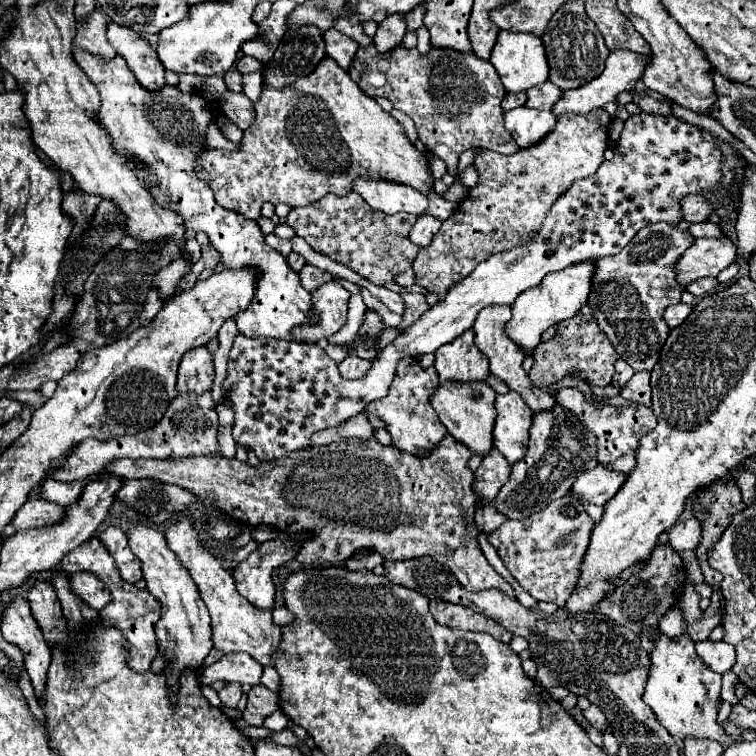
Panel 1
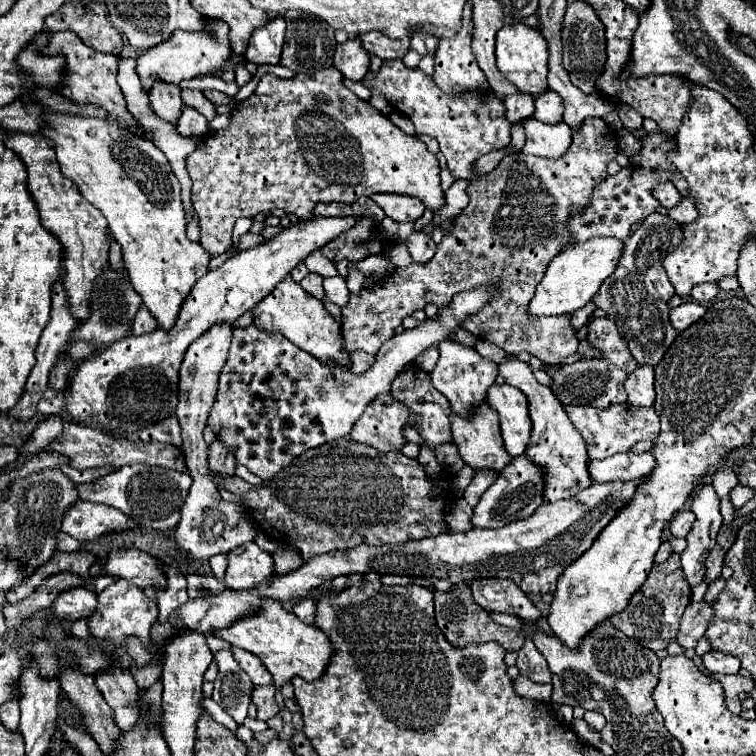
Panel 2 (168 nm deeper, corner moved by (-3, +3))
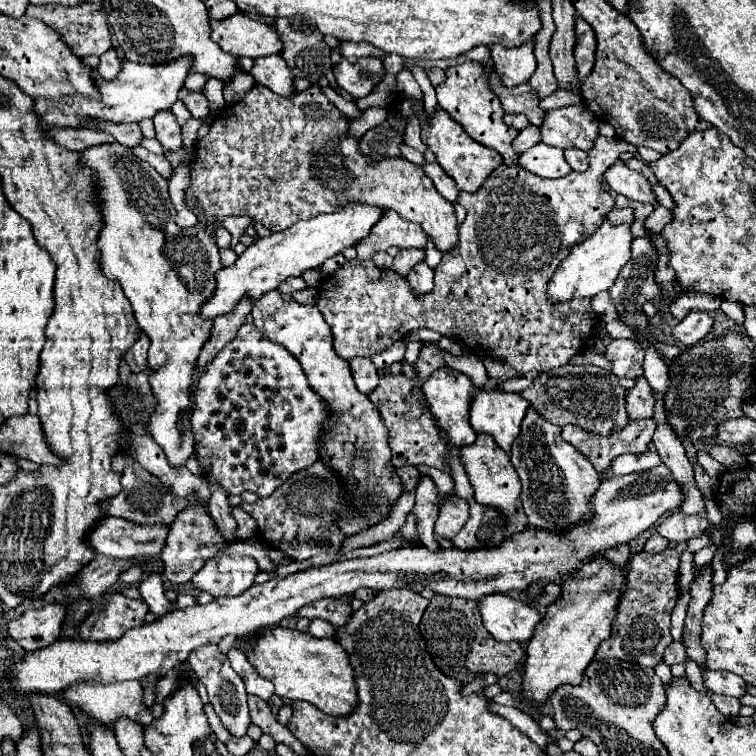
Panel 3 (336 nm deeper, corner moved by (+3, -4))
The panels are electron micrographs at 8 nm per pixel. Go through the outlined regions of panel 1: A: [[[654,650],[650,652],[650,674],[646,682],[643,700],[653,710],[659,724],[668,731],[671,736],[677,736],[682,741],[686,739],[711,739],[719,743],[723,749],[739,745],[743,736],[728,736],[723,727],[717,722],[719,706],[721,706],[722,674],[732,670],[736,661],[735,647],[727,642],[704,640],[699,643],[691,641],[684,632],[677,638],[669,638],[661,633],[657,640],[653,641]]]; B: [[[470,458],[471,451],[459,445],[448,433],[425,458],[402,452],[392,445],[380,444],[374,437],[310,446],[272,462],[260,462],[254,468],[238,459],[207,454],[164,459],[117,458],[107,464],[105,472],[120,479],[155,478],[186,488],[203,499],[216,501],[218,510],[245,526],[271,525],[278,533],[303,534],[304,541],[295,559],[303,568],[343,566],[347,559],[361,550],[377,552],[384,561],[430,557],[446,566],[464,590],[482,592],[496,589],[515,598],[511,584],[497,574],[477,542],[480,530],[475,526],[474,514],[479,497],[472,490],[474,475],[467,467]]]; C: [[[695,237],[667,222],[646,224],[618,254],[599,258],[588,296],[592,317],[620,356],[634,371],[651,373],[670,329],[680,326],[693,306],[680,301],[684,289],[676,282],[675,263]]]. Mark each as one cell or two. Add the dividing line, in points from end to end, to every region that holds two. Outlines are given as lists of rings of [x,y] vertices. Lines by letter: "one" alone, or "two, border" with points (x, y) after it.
A: two, border (696, 643), (694, 646), (695, 652), (702, 663), (721, 674)
B: one
C: two, border (680, 301), (669, 305), (662, 313), (665, 323), (670, 328)

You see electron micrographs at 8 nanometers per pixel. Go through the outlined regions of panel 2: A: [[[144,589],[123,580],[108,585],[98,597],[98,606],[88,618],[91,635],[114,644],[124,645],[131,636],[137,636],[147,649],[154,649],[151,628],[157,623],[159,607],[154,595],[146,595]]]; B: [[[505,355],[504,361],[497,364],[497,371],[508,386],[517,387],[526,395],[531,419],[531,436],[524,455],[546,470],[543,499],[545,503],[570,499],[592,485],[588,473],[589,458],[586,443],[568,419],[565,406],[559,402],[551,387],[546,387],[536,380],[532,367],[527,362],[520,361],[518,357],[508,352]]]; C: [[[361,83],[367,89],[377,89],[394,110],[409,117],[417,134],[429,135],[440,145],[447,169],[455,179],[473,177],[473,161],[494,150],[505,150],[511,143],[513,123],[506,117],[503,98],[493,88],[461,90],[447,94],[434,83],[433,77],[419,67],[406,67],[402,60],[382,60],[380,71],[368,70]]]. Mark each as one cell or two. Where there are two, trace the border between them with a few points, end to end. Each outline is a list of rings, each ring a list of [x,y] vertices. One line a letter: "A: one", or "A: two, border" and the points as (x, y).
A: one
B: one
C: one

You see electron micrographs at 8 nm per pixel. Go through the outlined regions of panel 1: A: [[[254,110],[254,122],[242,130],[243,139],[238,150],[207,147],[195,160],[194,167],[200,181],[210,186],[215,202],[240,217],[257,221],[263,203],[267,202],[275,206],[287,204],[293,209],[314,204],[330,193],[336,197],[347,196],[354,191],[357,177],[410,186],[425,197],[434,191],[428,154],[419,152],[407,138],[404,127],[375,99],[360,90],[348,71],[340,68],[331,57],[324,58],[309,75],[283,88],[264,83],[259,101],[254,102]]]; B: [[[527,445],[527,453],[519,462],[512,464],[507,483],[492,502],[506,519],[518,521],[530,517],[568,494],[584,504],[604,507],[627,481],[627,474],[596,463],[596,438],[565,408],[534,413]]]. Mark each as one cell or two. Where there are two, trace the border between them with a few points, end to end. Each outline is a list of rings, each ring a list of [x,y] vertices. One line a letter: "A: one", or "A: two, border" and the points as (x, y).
A: one
B: two, border (596, 463), (589, 469), (585, 469), (575, 479), (569, 493)

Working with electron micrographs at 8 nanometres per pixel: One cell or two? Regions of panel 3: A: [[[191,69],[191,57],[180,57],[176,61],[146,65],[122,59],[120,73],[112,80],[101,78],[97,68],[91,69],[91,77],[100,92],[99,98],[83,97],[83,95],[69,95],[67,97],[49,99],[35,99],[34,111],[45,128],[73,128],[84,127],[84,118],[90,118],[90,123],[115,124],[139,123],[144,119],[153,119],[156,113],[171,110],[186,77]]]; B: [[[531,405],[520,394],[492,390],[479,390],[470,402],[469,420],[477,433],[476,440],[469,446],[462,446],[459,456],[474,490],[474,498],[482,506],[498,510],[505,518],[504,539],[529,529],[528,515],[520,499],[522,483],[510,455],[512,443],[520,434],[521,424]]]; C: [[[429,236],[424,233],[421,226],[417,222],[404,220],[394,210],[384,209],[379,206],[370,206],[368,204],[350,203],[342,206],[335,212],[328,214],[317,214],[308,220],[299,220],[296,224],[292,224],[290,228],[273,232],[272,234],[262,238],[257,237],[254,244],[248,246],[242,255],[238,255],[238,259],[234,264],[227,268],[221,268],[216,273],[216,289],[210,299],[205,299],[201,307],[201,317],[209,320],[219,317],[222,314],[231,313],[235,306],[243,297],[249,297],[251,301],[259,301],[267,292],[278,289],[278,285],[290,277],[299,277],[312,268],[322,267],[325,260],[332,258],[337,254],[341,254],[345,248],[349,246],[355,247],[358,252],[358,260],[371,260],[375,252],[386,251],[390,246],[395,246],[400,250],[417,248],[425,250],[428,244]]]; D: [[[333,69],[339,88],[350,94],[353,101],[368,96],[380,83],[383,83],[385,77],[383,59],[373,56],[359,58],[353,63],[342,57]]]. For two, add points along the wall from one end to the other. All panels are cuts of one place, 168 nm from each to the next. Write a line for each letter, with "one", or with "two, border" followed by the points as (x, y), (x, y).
A: one
B: two, border (477, 434), (481, 432), (486, 433), (501, 449), (508, 453)
C: two, border (385, 209), (367, 236), (354, 246)
D: one

